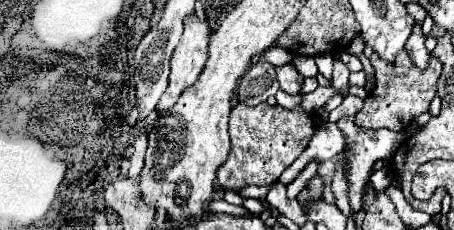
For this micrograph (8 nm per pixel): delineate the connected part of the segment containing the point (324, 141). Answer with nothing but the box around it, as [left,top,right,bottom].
[279,123,345,185]

